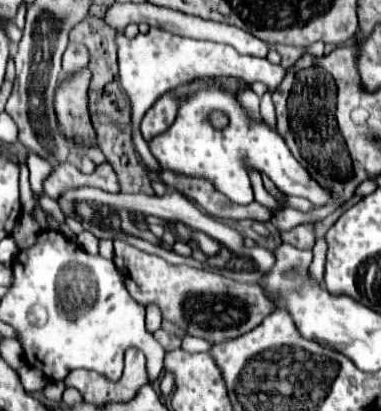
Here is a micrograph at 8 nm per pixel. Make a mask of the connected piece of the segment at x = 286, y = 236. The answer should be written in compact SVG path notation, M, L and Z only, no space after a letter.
M298 225L288 233L280 233L284 243L290 243L300 249L310 249L314 245L314 229L312 225Z

